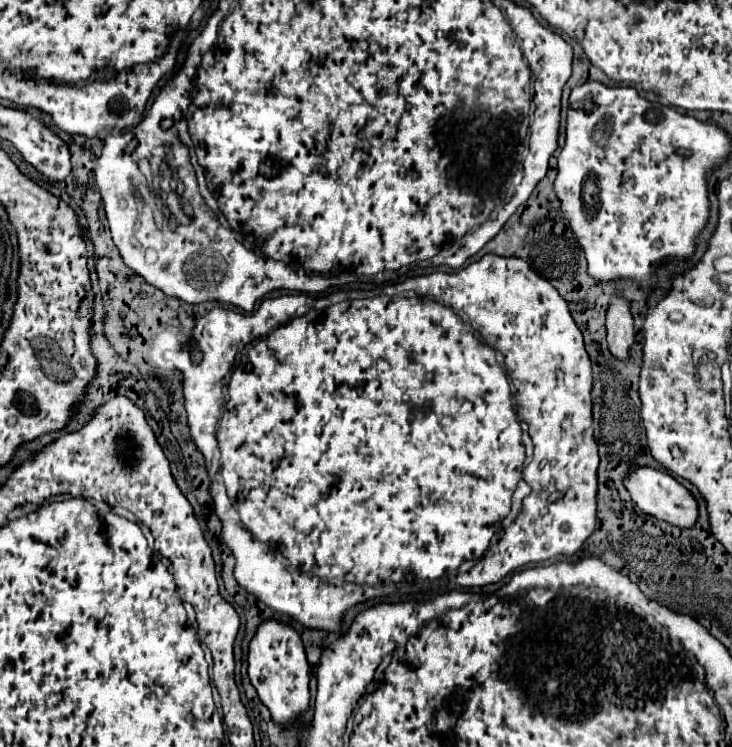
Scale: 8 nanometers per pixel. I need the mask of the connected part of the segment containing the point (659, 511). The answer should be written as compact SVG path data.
M638 467L638 469L628 471L624 475L622 483L624 483L626 491L630 493L632 501L646 515L652 515L656 519L668 521L670 525L676 525L676 527L690 527L690 525L694 525L694 521L698 517L698 505L696 505L694 497L674 477L670 477L668 473L658 471L658 469L650 469L650 467Z

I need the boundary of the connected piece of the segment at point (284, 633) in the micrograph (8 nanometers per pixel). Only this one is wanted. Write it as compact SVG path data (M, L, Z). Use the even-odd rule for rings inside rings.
M266 619L258 625L248 645L248 677L258 691L260 701L270 709L272 719L278 725L284 727L288 721L296 721L308 709L308 661L302 639L290 625L284 625L276 619Z

